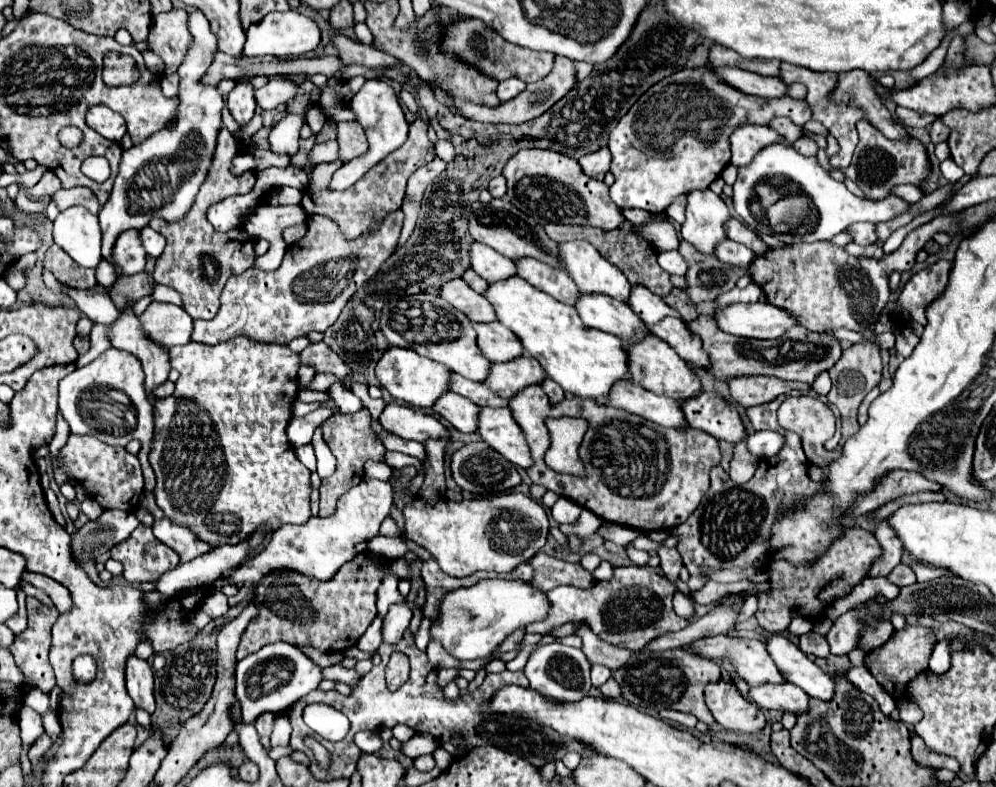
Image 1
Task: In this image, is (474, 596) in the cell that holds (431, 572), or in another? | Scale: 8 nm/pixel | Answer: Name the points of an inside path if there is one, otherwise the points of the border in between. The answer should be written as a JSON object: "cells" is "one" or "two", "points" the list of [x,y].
{"cells":"two","points":[[431,621],[438,620],[440,606],[447,593],[460,588],[472,587],[481,580]]}

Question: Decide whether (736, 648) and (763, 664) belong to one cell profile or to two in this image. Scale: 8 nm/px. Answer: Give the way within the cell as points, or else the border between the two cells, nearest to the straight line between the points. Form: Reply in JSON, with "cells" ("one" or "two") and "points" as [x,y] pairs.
{"cells":"one","points":[[750,657]]}

